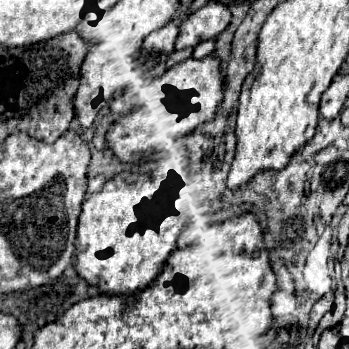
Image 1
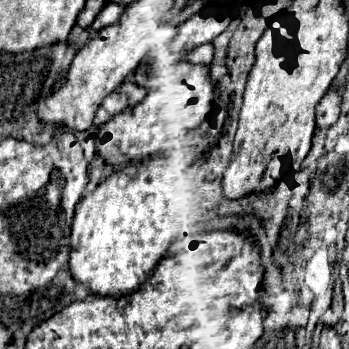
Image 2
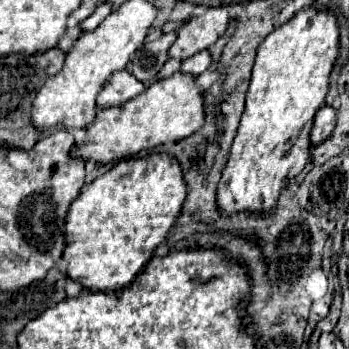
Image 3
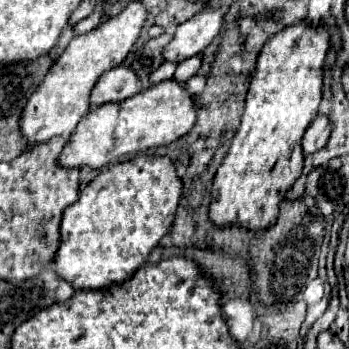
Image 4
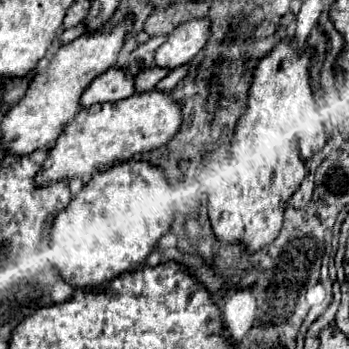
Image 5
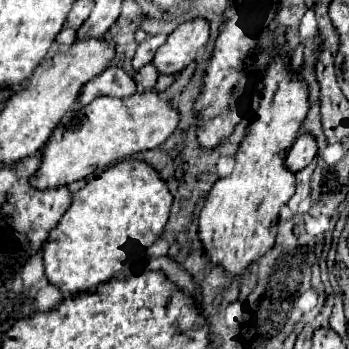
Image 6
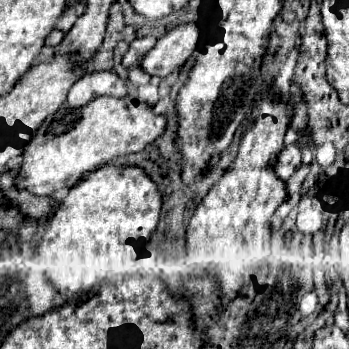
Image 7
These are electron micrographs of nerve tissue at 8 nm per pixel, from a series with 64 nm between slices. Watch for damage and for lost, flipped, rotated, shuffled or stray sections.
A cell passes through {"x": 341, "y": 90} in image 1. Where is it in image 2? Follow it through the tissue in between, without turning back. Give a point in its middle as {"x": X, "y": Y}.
{"x": 328, "y": 112}

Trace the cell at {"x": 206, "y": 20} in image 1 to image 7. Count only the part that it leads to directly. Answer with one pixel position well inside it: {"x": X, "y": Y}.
{"x": 173, "y": 51}

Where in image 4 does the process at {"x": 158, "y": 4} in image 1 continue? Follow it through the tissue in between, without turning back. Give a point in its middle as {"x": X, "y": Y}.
{"x": 64, "y": 99}

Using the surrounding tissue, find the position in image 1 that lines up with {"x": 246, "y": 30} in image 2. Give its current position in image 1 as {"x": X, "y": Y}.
{"x": 244, "y": 29}

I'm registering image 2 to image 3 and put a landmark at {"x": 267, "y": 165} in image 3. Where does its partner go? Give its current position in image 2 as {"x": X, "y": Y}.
{"x": 266, "y": 160}

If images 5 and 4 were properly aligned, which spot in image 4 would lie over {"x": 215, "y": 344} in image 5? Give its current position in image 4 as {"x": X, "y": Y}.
{"x": 210, "y": 347}

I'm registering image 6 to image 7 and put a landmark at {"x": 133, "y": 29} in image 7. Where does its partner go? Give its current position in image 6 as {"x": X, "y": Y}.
{"x": 139, "y": 29}

